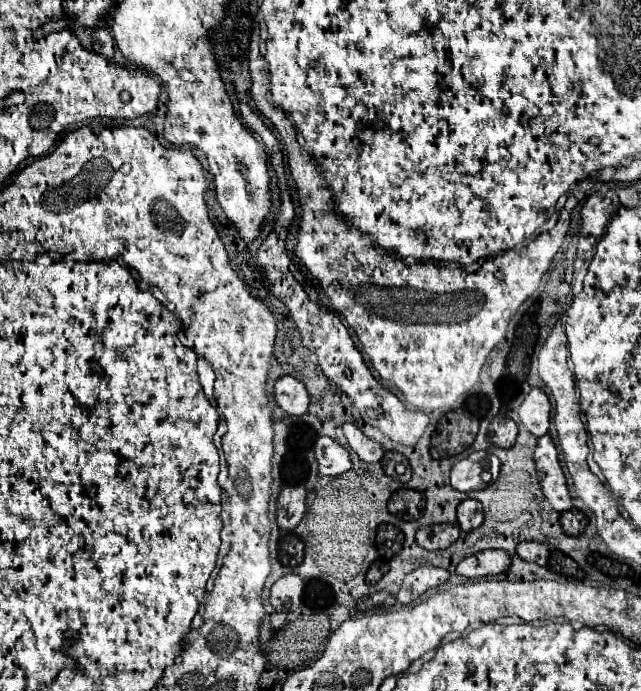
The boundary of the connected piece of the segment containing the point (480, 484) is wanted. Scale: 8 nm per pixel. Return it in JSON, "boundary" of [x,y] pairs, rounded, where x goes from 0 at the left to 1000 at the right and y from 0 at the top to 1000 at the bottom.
{"boundary":[[[739,653],[705,676],[705,705],[721,713],[755,708],[761,705],[761,699],[752,693],[755,682],[761,682],[771,696],[780,687],[780,667],[771,656]]]}

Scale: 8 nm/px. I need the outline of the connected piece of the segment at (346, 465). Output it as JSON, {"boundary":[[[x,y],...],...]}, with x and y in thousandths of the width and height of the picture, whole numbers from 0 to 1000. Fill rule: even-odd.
{"boundary":[[[499,632],[493,638],[493,664],[502,687],[534,687],[546,679],[546,656],[540,647],[527,644],[515,632]]]}

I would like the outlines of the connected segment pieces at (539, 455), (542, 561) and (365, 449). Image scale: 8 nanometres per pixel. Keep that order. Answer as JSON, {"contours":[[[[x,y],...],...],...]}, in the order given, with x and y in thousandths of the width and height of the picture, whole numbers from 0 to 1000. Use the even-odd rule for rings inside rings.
{"contours":[[[[849,630],[839,635],[833,664],[836,664],[846,713],[861,728],[861,734],[874,742],[892,737],[892,719],[886,713],[883,690],[871,670],[871,656],[867,656],[867,647],[864,647],[864,638],[858,630]]],[[[821,783],[821,786],[811,786],[805,797],[817,812],[833,812],[839,818],[852,818],[852,812],[855,812],[855,789],[849,789],[849,786]]],[[[540,612],[537,615],[537,630],[543,635],[543,644],[562,658],[565,667],[571,670],[590,670],[599,658],[599,650],[593,641],[587,641],[583,635],[571,632],[552,612]]]]}

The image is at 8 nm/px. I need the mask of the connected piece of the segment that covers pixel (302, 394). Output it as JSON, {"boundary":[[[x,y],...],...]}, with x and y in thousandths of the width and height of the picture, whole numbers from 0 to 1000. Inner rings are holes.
{"boundary":[[[446,543],[431,551],[427,569],[434,589],[440,589],[449,601],[474,601],[480,595],[484,572],[471,551]]]}

